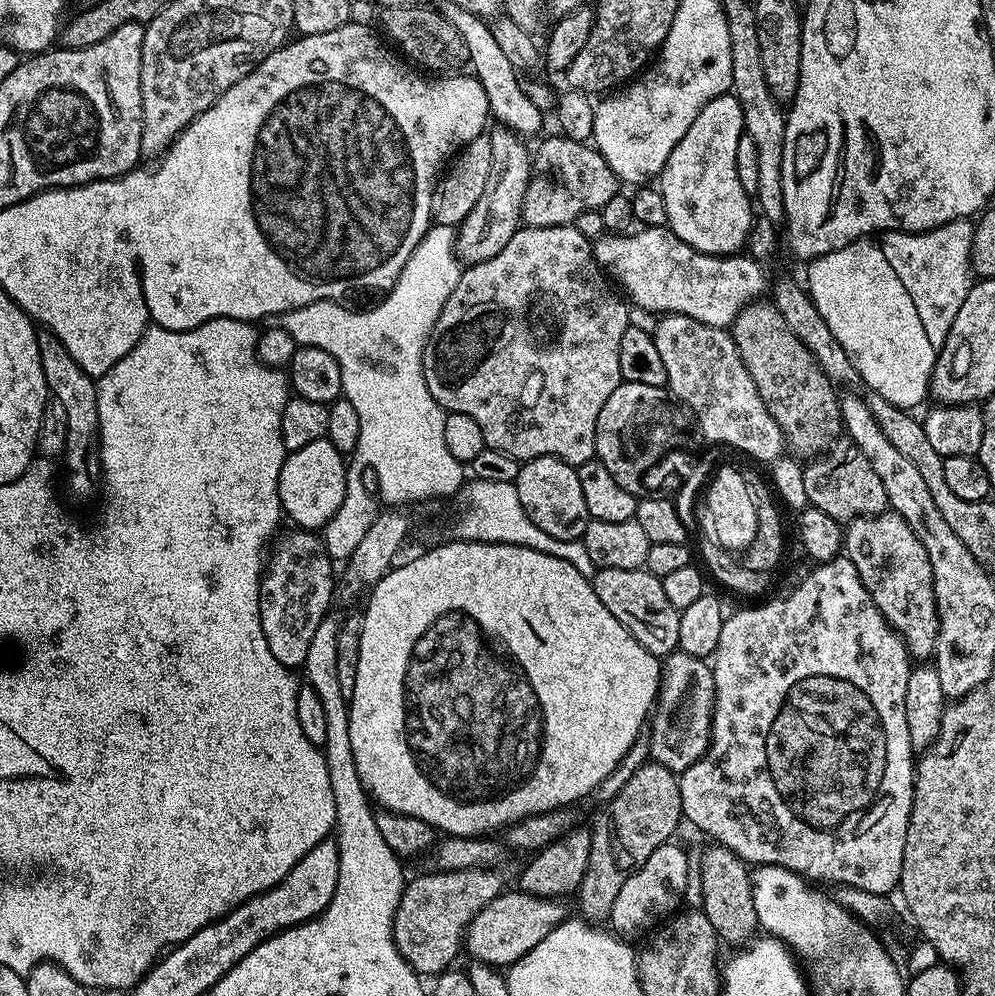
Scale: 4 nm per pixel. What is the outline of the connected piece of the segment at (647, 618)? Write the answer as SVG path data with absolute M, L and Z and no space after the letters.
M597 568L590 577L590 591L596 595L596 600L602 602L606 610L622 626L626 626L629 637L637 640L646 651L653 652L657 658L663 658L670 652L677 651L678 622L680 609L666 599L666 590L662 590L661 577L650 574L644 568L634 570L610 570Z

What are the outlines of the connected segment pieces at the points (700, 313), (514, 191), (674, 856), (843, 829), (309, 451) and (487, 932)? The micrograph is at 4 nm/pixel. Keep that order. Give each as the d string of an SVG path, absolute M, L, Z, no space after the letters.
M667 226L663 228L641 227L639 230L629 231L627 234L605 234L598 237L594 241L592 245L592 253L594 254L596 261L599 262L600 267L604 269L605 273L610 274L611 279L615 281L617 285L624 284L625 290L628 291L629 297L627 296L627 299L631 301L633 305L642 307L651 314L667 314L669 312L677 312L683 316L694 318L698 322L706 322L706 326L714 326L715 328L728 328L732 324L734 318L746 305L753 303L753 301L757 298L763 297L760 296L763 292L765 295L766 289L770 284L770 280L767 280L767 278L764 277L764 272L760 269L763 268L761 261L753 258L751 255L744 254L739 256L733 254L731 256L711 256L710 254L702 254L698 250L691 248L686 242L682 242L682 238L675 236L675 234L672 233L671 228Z
M503 126L493 127L490 132L491 159L489 178L481 197L456 228L456 259L467 266L486 262L510 242L510 238L521 227L523 196L532 173L530 148L525 141Z
M676 842L658 846L658 850L646 858L644 865L630 874L630 878L626 878L622 890L618 890L618 898L614 898L610 917L611 931L621 938L640 936L648 931L651 933L665 917L675 913L681 907L680 895L689 891L686 886L689 857L689 853L684 853Z
M847 555L835 556L825 564L816 564L813 569L789 596L780 596L765 604L756 602L753 608L740 608L725 615L722 635L718 637L718 646L711 661L716 695L712 737L704 757L678 776L683 819L687 823L689 820L698 831L705 832L709 841L738 854L738 858L749 866L782 866L812 882L829 880L832 886L845 884L887 897L888 892L897 891L900 883L906 830L912 813L914 749L906 726L906 682L910 671L908 647L900 633L888 625L878 606L874 606L866 586L862 586L858 578L854 562L850 562Z
M327 437L315 439L301 450L287 453L282 470L279 471L279 498L283 513L304 530L318 530L326 525L338 510L346 490L347 463Z
M504 890L478 911L478 914L474 914L474 918L467 928L466 952L468 948L473 961L490 964L497 970L507 969L514 962L518 962L518 958L530 954L530 950L534 950L534 946L538 946L538 942L542 942L542 938L546 938L546 934L550 934L550 930L557 928L566 919L564 904L565 901L560 898L531 896L529 892Z

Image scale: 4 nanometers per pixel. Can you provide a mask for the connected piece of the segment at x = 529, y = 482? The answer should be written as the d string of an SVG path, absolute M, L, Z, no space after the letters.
M557 456L526 460L519 468L520 473L514 476L514 483L518 490L518 502L522 502L522 510L528 515L530 522L534 522L538 530L546 530L546 534L558 542L579 541L590 517L576 468L562 462Z

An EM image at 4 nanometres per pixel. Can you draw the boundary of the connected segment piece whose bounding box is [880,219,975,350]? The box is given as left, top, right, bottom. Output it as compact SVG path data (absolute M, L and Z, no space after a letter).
M969 219L955 220L928 232L890 231L883 233L880 238L886 262L893 267L898 280L905 286L915 313L921 319L926 338L937 350L945 344L955 315L972 285L969 254L974 228Z

